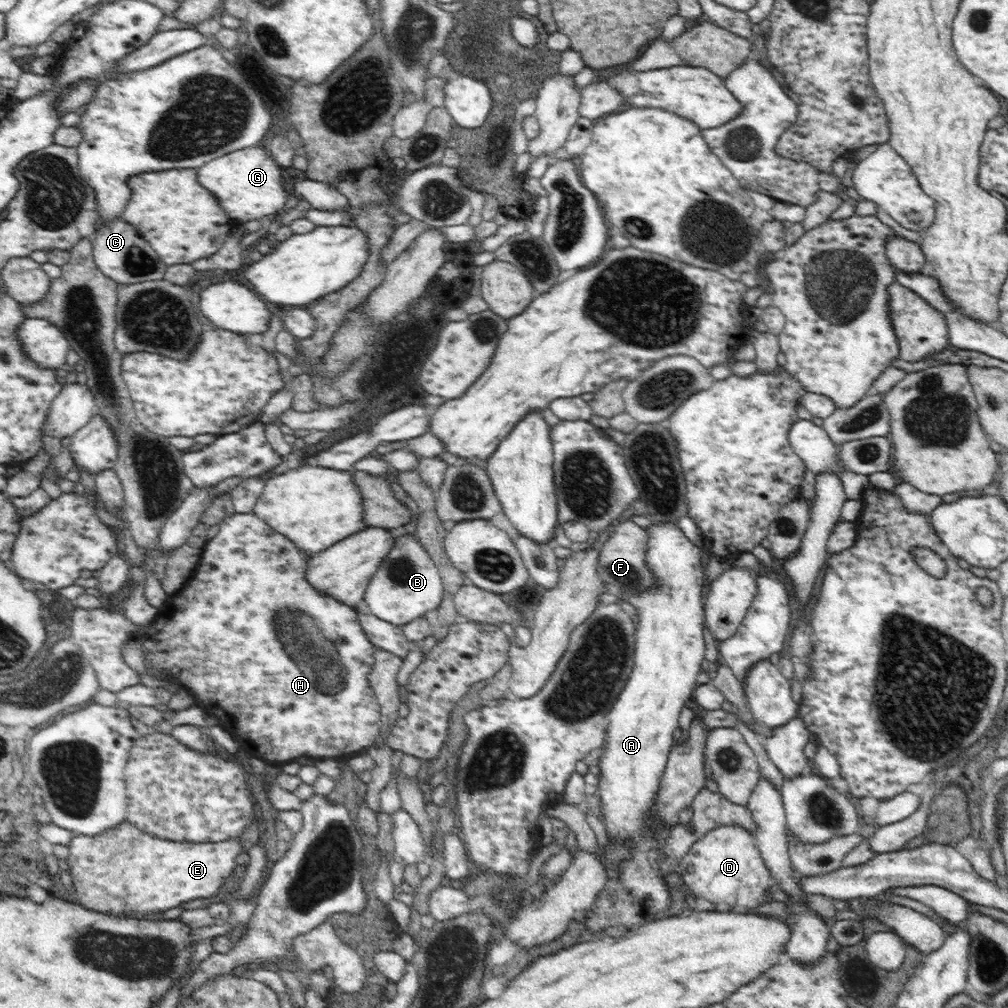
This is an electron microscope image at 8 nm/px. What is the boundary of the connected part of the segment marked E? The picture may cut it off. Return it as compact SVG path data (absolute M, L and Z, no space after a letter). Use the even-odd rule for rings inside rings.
M127 820L114 828L100 832L98 836L74 834L69 844L68 865L73 890L68 890L69 900L96 912L104 912L118 917L131 917L134 914L150 916L152 913L166 912L196 898L217 895L229 882L228 878L236 866L235 858L244 852L239 838L228 838L220 842L194 843L162 840L142 832Z

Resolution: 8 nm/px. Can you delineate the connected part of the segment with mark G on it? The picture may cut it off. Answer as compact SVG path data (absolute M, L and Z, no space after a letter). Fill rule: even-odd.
M262 144L236 150L209 161L197 170L197 174L200 186L215 195L225 214L238 225L282 212L287 201L288 192L282 185L283 170Z

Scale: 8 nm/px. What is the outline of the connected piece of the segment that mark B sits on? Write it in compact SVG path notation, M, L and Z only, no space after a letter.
M406 527L396 532L391 551L368 584L363 606L373 616L400 627L438 608L445 590L445 583L430 553L420 543L415 529Z

